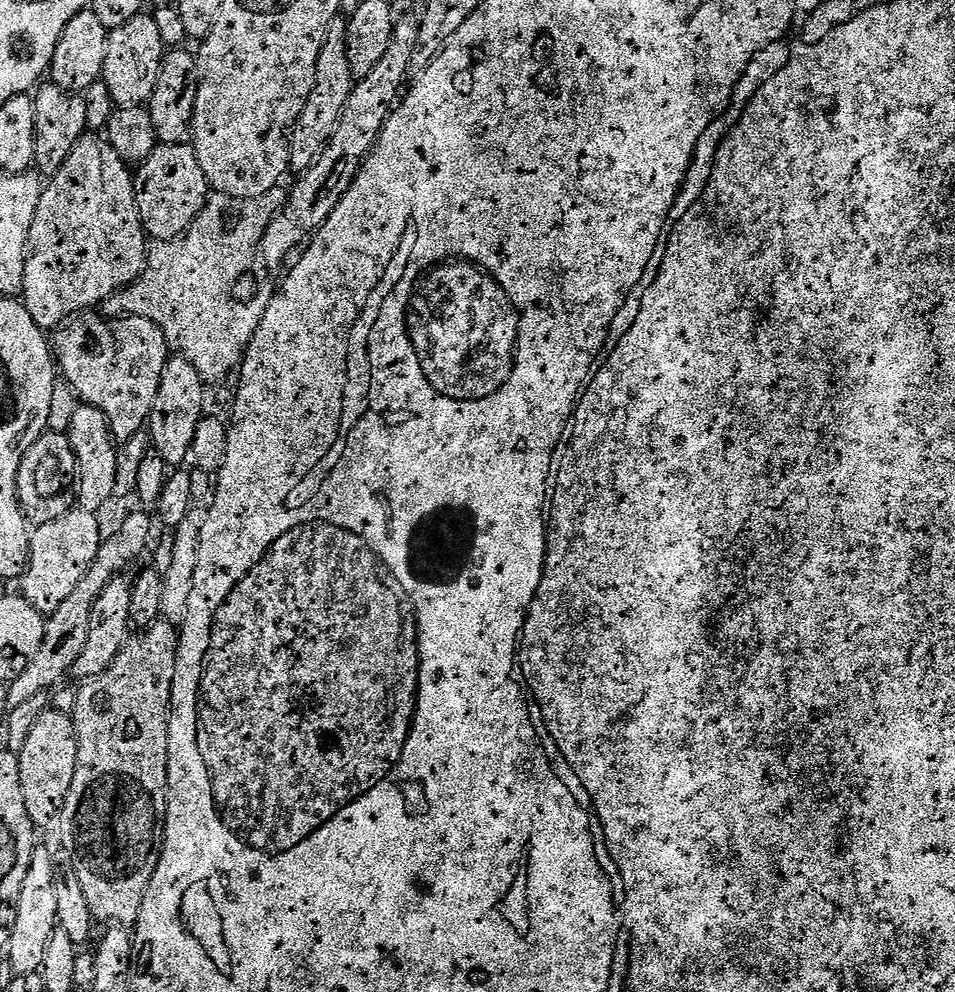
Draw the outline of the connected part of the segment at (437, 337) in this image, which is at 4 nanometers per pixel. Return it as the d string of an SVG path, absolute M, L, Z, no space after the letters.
M436 272L420 277L408 307L408 333L434 390L451 400L481 400L500 391L516 367L520 304L496 272Z

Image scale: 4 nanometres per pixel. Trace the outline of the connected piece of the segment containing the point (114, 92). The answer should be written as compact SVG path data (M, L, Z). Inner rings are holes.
M141 19L139 23L127 30L121 31L117 35L120 37L117 40L115 37L108 46L108 57L102 82L108 87L108 93L112 95L113 105L117 109L147 105L156 92L160 74L164 68L166 41L159 32L159 26L156 25L154 19L143 20Z

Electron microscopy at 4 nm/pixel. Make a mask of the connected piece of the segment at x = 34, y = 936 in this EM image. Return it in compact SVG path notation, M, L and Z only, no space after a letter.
M44 846L32 851L30 870L26 874L26 882L22 886L22 894L16 907L16 925L12 928L12 939L6 945L8 960L12 963L12 972L17 976L40 972L44 966L47 947L53 934L58 930L60 922L58 914L58 890L56 878L58 867L52 861L52 852Z

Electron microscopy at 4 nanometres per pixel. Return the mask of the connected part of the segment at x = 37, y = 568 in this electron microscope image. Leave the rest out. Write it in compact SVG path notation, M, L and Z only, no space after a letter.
M73 510L60 520L43 525L32 538L30 567L26 573L27 599L45 614L58 610L58 606L62 606L62 602L66 602L66 598L74 594L74 590L90 570L101 543L100 520L92 512Z

